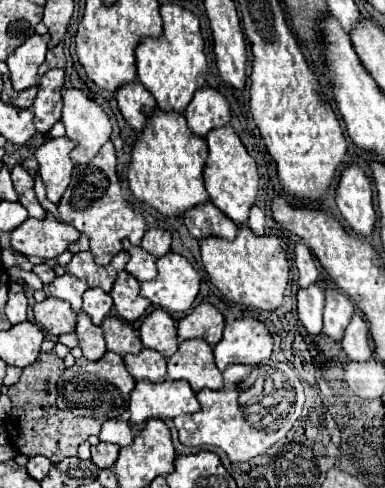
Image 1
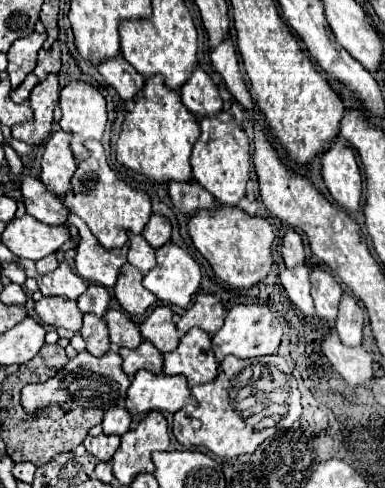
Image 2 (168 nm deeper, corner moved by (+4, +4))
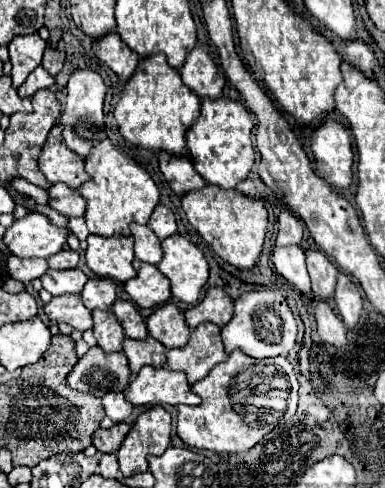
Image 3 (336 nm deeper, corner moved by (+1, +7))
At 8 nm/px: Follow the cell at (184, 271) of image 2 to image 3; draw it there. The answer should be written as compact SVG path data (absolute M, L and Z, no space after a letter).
M174 234L162 240L162 254L158 270L170 280L172 296L186 304L196 304L208 280L208 260L204 252Z

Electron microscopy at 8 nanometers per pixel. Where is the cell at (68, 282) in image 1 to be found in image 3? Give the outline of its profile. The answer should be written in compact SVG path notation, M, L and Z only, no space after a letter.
M48 270L42 278L44 290L48 290L52 296L62 296L62 294L80 294L84 284L88 282L88 276L78 270Z

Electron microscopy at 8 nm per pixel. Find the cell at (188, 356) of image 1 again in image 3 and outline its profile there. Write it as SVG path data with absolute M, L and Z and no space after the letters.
M202 322L192 330L192 336L184 348L168 350L166 366L170 370L182 370L188 376L188 382L194 384L202 380L210 370L224 362L228 354L224 352L220 340L220 328L210 322Z

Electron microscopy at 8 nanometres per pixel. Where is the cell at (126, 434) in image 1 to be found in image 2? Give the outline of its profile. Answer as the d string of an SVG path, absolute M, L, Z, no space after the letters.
M115 405L105 411L105 417L103 417L105 435L123 435L129 431L129 425L131 425L131 413L125 407Z

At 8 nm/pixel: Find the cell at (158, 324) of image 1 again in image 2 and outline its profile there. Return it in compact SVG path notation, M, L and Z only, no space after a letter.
M165 305L153 309L153 313L141 323L141 335L153 343L161 353L173 351L179 345L179 331L173 321L173 311Z

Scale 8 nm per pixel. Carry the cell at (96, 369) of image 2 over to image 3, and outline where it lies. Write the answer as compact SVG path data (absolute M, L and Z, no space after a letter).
M100 346L90 348L68 374L68 386L102 398L106 392L124 392L130 382L124 352L106 354Z

